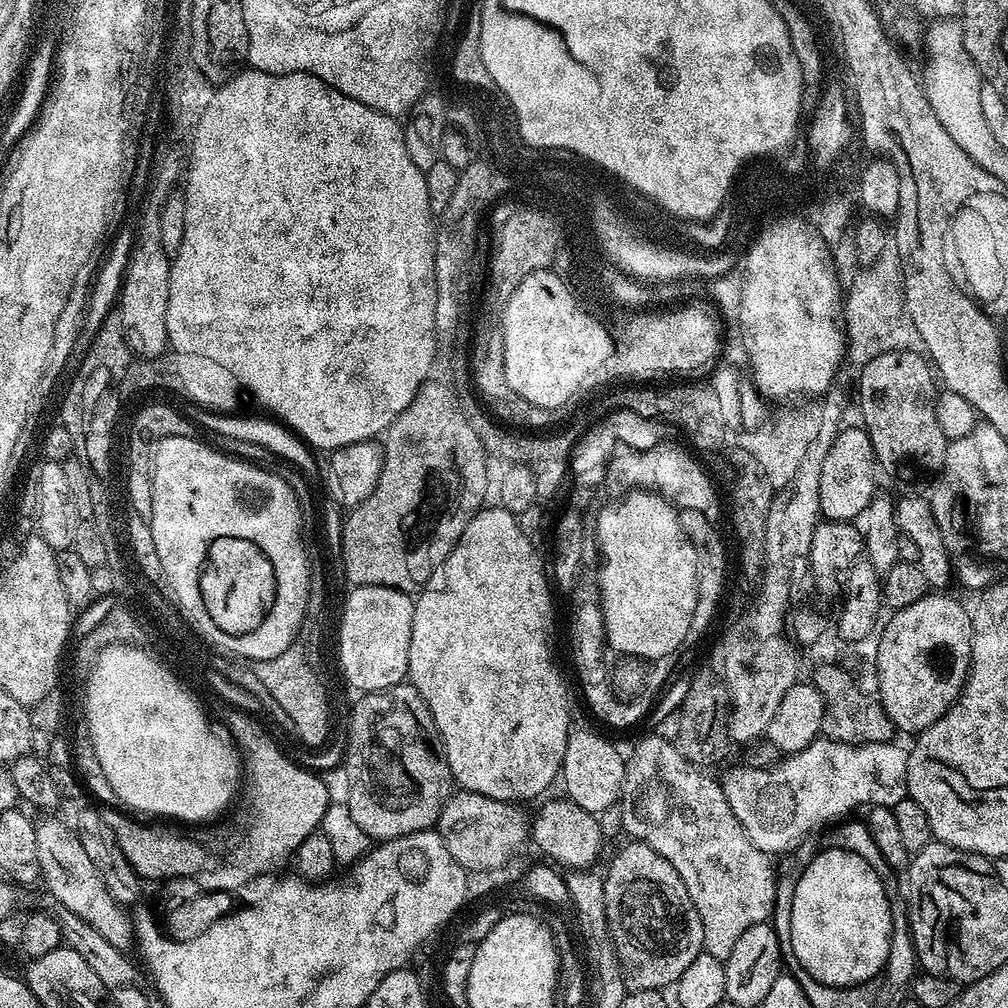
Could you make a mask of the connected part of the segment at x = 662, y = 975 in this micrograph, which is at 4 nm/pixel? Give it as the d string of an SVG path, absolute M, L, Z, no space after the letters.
M628 842L628 845L608 864L608 872L603 873L605 886L605 916L608 919L607 935L612 936L610 947L620 959L620 968L624 972L627 987L632 990L661 990L675 985L676 979L704 951L702 938L702 918L686 894L686 882L678 878L678 870L650 846L642 842Z

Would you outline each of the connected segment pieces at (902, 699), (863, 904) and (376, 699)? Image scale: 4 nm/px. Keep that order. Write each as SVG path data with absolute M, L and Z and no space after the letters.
M929 594L922 597L918 602L914 602L914 606L906 606L905 608L895 609L891 613L892 617L888 620L888 625L879 633L880 645L875 645L874 659L874 679L880 683L880 692L878 691L878 699L880 705L886 710L886 714L892 719L893 725L897 729L900 728L904 732L912 732L911 734L919 734L928 728L934 722L938 722L938 718L942 718L946 714L946 710L952 708L953 702L960 697L960 692L964 688L964 684L968 681L968 668L972 664L972 618L969 609L963 608L958 601L952 596L944 596L948 594Z
M825 847L798 878L794 885L794 902L790 917L790 942L798 962L826 986L852 988L874 978L883 969L892 945L892 902L887 900L882 879L858 854L850 850Z
M401 682L386 690L363 693L359 699L350 708L347 749L342 760L348 775L346 803L350 818L354 818L354 822L358 822L358 826L376 842L429 831L439 821L444 804L454 791L454 781L444 753L444 742L422 694L412 683Z

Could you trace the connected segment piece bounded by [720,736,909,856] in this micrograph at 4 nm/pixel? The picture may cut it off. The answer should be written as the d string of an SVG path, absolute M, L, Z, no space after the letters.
M820 736L800 752L791 753L770 767L741 766L721 777L723 792L746 835L754 846L771 856L784 854L806 840L812 831L862 806L892 807L907 799L908 753L896 742L848 744Z

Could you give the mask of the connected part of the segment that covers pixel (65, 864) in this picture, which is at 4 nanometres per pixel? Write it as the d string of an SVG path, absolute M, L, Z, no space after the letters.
M48 814L44 818L45 820L35 821L34 839L38 841L38 866L42 884L52 891L51 899L88 922L111 946L131 949L134 944L132 916L124 913L127 911L117 900L110 898L110 890L106 890L102 874L98 874L94 862L90 862L90 854L86 854L73 825L69 821L67 824L66 821L59 820L56 814Z

